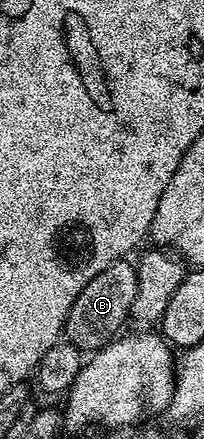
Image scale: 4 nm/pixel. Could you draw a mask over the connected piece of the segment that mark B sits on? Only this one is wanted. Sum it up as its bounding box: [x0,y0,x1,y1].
[65,258,137,353]

